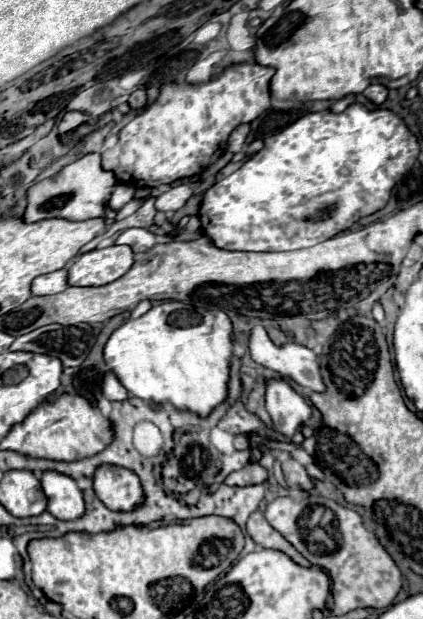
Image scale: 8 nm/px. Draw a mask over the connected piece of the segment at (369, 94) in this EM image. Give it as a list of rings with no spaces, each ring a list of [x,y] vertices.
[[[370,85],[362,95],[374,105],[382,105],[386,101],[386,97],[388,97],[388,89],[384,85]]]

